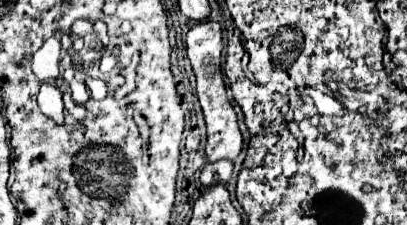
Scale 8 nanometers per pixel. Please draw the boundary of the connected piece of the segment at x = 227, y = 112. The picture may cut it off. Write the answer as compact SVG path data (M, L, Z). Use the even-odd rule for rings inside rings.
M208 20L190 27L190 31L186 35L186 47L188 47L188 59L192 69L194 69L194 75L196 75L196 91L206 123L205 153L207 161L209 163L222 159L234 161L242 151L242 133L240 133L238 117L234 113L234 107L228 101L226 85L222 71L220 71L220 65L222 65L220 53L222 53L224 47L220 24Z

